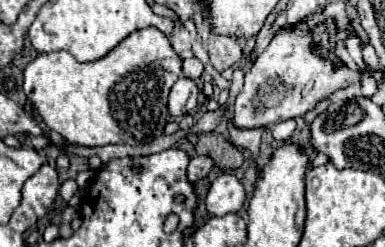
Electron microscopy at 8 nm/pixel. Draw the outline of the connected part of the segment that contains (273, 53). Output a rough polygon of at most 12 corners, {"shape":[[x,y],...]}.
{"shape":[[306,22],[246,72],[238,128],[298,118],[364,72],[316,54]]}

